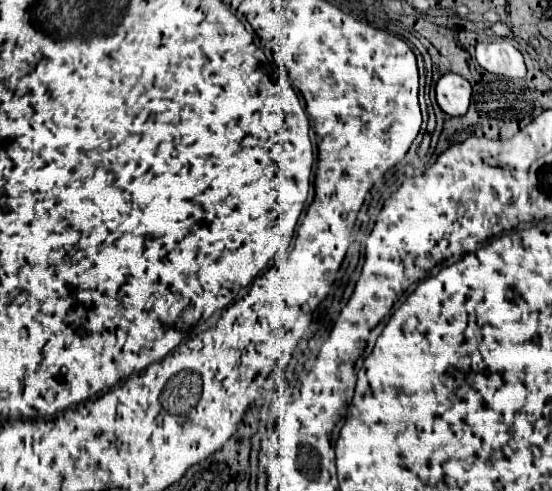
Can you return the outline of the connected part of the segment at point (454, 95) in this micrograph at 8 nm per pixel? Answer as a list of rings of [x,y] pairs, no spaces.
[[[446,73],[436,83],[436,103],[448,115],[466,115],[470,95],[470,83],[456,73]]]

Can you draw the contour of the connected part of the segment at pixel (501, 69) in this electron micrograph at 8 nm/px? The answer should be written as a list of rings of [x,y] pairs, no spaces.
[[[494,39],[476,43],[476,61],[482,69],[508,79],[522,79],[526,75],[526,65],[522,53],[510,43],[510,39]]]

